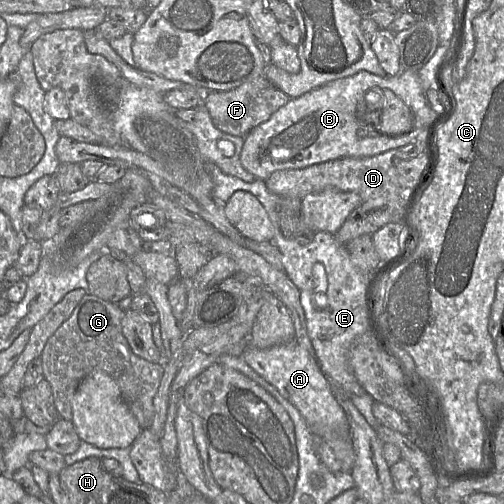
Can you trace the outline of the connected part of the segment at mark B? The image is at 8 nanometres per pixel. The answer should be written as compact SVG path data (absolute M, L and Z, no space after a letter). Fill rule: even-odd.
M402 70L398 75L381 77L381 76L378 76L376 74L372 74L372 73L367 72L367 71L360 71L360 72L354 74L352 76L348 76L345 78L340 78L340 79L331 81L331 82L329 82L329 83L327 83L321 87L318 87L318 88L315 88L311 91L308 91L308 92L304 93L303 95L298 96L296 98L290 98L290 100L285 105L281 106L276 112L274 112L267 121L254 127L245 136L242 150L240 152L240 161L241 161L242 166L248 172L253 174L256 177L256 179L266 180L273 172L278 171L278 170L300 169L300 168L305 168L305 167L311 166L313 164L318 164L318 163L322 163L322 162L326 162L326 161L330 161L330 160L335 160L335 159L340 159L340 158L346 158L346 157L361 158L361 157L375 156L375 155L381 154L383 152L389 151L391 149L405 146L405 145L415 141L416 139L424 139L423 135L425 133L425 128L431 122L431 120L433 119L435 114L436 113L434 112L434 110L430 107L430 105L427 102L427 99L426 99L425 94L424 94L424 90L423 90L422 83L421 83L418 72L409 71L409 70ZM372 87L379 87L381 89L391 90L398 97L400 97L403 100L403 102L408 106L408 108L410 109L411 114L413 116L413 127L411 128L411 130L407 134L403 134L401 136L389 136L389 135L386 135L386 134L379 132L375 127L372 126L372 120L374 120L374 117L369 118L370 115L373 115L372 113L370 113L368 115L368 121L367 121L367 118L366 118L364 113L367 110L370 110L370 105L369 104L367 105L365 102L365 100L366 100L365 99L365 93Z

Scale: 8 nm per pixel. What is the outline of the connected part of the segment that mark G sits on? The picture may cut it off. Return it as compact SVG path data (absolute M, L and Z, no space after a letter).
M87 294L77 305L71 317L46 342L40 358L43 364L44 377L52 388L54 404L60 419L72 421L72 399L78 386L93 370L100 369L116 381L123 400L137 419L142 430L150 428L154 417L153 402L163 377L164 365L149 362L133 353L122 332L124 315L125 311L118 304Z

